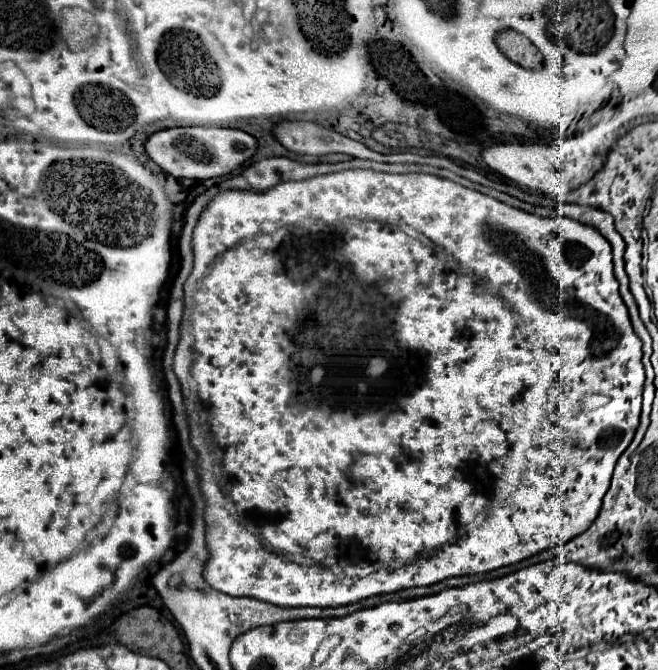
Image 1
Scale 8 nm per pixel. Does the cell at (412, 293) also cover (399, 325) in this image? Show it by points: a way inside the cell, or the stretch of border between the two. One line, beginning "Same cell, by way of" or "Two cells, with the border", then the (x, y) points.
Same cell, by way of (405, 309)

